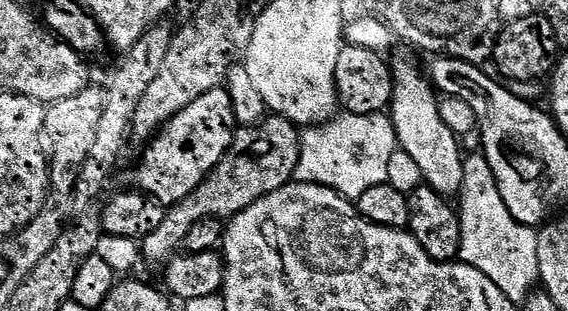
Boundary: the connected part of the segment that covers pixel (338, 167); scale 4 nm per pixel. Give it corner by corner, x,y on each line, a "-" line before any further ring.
344,112
330,123
302,134
294,180
329,187
345,198
357,199
365,195
369,187
387,184
389,161
393,159
396,148
395,124
390,116

